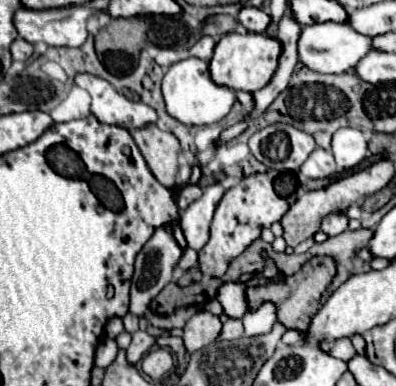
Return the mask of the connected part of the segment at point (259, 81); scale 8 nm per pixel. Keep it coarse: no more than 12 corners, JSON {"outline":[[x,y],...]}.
{"outline":[[227,33],[209,73],[253,93],[277,69],[281,43],[265,33]]}

